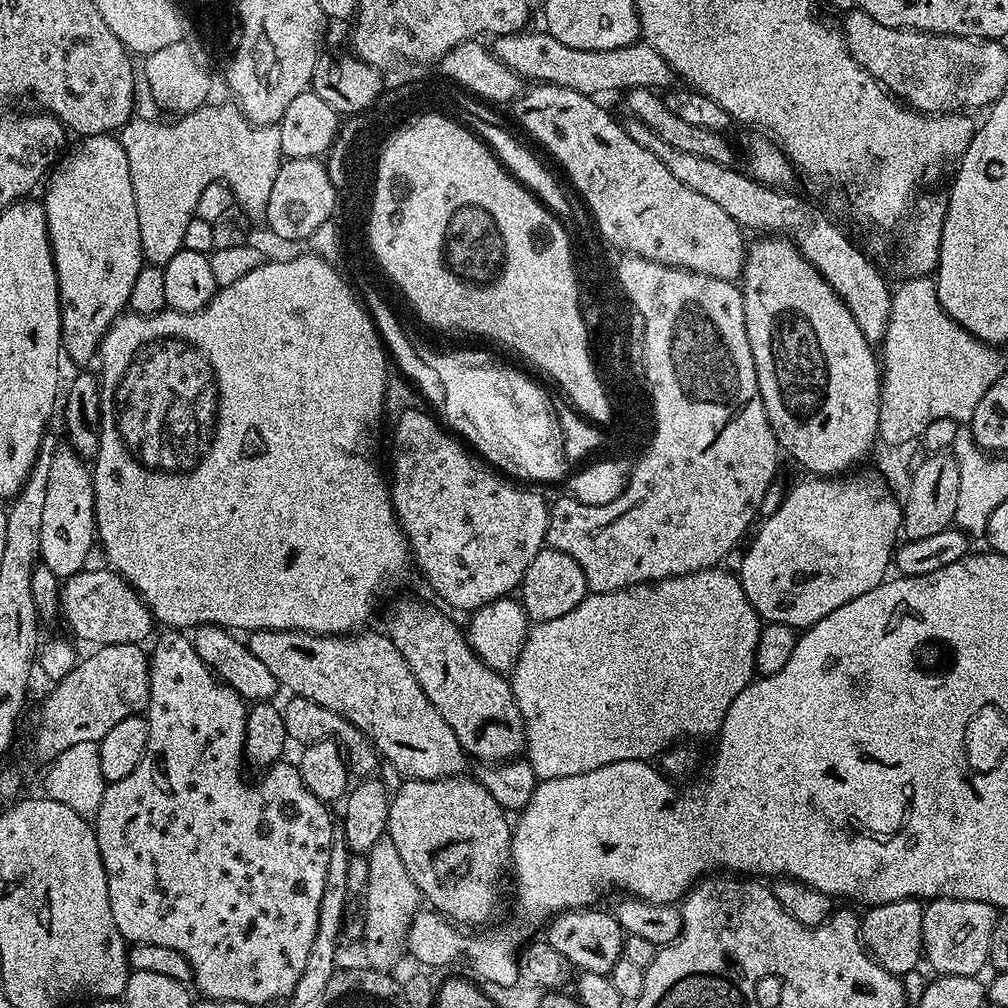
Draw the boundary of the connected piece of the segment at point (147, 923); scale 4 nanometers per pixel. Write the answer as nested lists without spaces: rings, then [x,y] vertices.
[[[164,630],[160,641],[153,646],[152,652],[150,648],[148,656],[146,750],[138,766],[134,766],[129,776],[105,787],[104,797],[94,819],[94,827],[98,838],[98,850],[102,854],[102,866],[106,870],[110,914],[114,918],[114,926],[118,926],[125,941],[129,945],[153,944],[178,950],[192,967],[194,988],[197,993],[200,991],[201,997],[226,1002],[246,1002],[250,1006],[256,1006],[256,1004],[272,1004],[275,1000],[287,1001],[306,967],[310,948],[318,932],[319,906],[322,890],[325,889],[326,870],[330,856],[334,852],[332,842],[334,817],[328,813],[329,805],[325,801],[319,800],[314,794],[310,794],[310,790],[306,790],[300,769],[295,763],[273,764],[261,775],[264,777],[257,784],[247,784],[240,777],[240,764],[245,763],[244,735],[247,717],[248,708],[245,700],[229,684],[218,682],[212,669],[202,662],[202,658],[198,658],[191,639],[183,631]]]

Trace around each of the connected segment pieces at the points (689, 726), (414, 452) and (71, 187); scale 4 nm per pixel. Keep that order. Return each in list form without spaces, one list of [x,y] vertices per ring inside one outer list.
[[[720,566],[703,568],[700,572],[691,572],[685,576],[670,576],[666,580],[657,580],[646,584],[634,584],[631,588],[620,588],[617,592],[594,592],[585,596],[582,602],[578,602],[578,606],[574,606],[574,610],[570,610],[570,614],[562,614],[562,618],[550,618],[550,622],[542,622],[541,624],[533,623],[529,627],[528,634],[524,638],[522,650],[516,659],[516,664],[510,670],[510,683],[512,693],[516,699],[516,705],[522,714],[522,722],[524,723],[526,759],[528,765],[534,770],[537,781],[549,780],[550,778],[570,778],[574,774],[586,774],[586,770],[598,770],[598,766],[610,766],[610,762],[626,762],[627,760],[651,761],[653,759],[652,756],[657,755],[656,757],[659,757],[661,754],[669,751],[677,742],[687,741],[684,740],[687,736],[709,736],[709,738],[712,738],[719,733],[722,722],[726,718],[726,710],[730,710],[730,702],[734,702],[734,698],[738,698],[738,694],[742,694],[742,690],[746,690],[746,686],[751,684],[757,675],[754,654],[756,653],[762,627],[760,616],[754,610],[750,598],[746,598],[744,587],[740,584],[739,575],[735,571],[723,572],[722,569],[723,567]]]
[[[414,407],[399,413],[395,417],[396,433],[393,434],[392,440],[396,443],[396,453],[393,454],[392,460],[396,463],[396,473],[390,476],[392,509],[396,512],[396,521],[400,524],[400,529],[408,538],[408,546],[411,555],[414,557],[414,568],[416,564],[417,570],[424,575],[425,582],[449,604],[449,606],[447,605],[449,609],[461,608],[465,614],[470,614],[475,610],[484,608],[487,604],[494,603],[496,600],[511,597],[519,589],[522,578],[526,574],[526,566],[530,566],[530,562],[534,562],[534,558],[540,553],[541,548],[545,547],[548,538],[548,510],[550,504],[547,499],[544,501],[542,493],[531,492],[533,490],[531,487],[517,486],[505,479],[503,475],[497,474],[491,467],[486,466],[484,460],[473,455],[451,431],[445,430],[439,424],[440,429],[436,425],[438,420],[435,415],[433,415],[434,417],[427,416],[426,413],[420,411],[419,407]]]
[[[112,134],[85,136],[79,143],[77,148],[69,147],[51,169],[42,203],[58,278],[62,352],[67,359],[69,356],[72,360],[88,360],[99,353],[100,343],[104,341],[108,328],[128,308],[130,289],[134,286],[134,278],[138,278],[145,258],[140,245],[138,210],[134,206],[134,186],[130,182],[126,150]]]

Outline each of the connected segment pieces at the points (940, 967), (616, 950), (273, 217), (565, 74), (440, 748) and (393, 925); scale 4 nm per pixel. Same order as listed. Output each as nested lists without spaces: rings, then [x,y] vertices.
[[[938,898],[924,904],[922,914],[922,942],[924,943],[923,959],[933,968],[933,973],[942,976],[975,976],[981,975],[983,968],[989,967],[990,934],[994,934],[994,922],[997,909],[986,902],[959,900],[958,898]]]
[[[599,907],[570,908],[549,919],[547,944],[563,958],[569,960],[573,969],[590,974],[611,976],[624,954],[626,934],[611,911],[599,912]]]
[[[294,158],[285,159],[281,163],[278,174],[274,178],[274,187],[270,190],[270,202],[263,217],[268,220],[268,228],[280,240],[300,240],[307,241],[308,237],[314,234],[322,223],[333,219],[334,213],[338,208],[337,190],[333,186],[328,173],[327,163],[320,158]]]
[[[532,31],[498,36],[494,40],[497,58],[525,81],[557,84],[583,96],[600,98],[603,92],[627,94],[631,88],[664,90],[669,87],[667,84],[674,80],[674,73],[666,58],[662,58],[662,54],[658,54],[658,50],[654,50],[654,46],[649,44],[637,42],[630,46],[616,46],[610,50],[574,50],[574,46],[558,42],[558,38],[549,36],[547,31]]]
[[[258,630],[247,633],[246,643],[250,654],[266,665],[274,674],[277,685],[292,696],[310,698],[326,710],[334,710],[343,720],[349,720],[353,728],[364,733],[373,748],[409,780],[441,780],[443,776],[459,776],[465,771],[466,753],[454,730],[446,726],[446,718],[434,710],[430,698],[418,686],[418,678],[406,666],[406,658],[398,654],[394,642],[383,631],[360,630],[355,634],[342,636],[316,636],[312,632],[291,632],[290,630]]]
[[[387,834],[378,838],[366,853],[368,862],[368,884],[364,887],[364,956],[375,969],[392,970],[406,952],[408,928],[412,918],[422,908],[422,897],[410,870],[402,862],[394,847],[394,838]]]

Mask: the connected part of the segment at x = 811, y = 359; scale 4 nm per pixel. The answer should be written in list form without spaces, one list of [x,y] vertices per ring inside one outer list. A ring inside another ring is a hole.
[[[756,238],[747,245],[744,258],[744,274],[742,283],[739,285],[740,293],[744,299],[746,310],[746,338],[750,338],[750,354],[754,354],[754,370],[758,378],[758,390],[764,403],[764,409],[768,415],[770,426],[776,435],[776,443],[781,449],[784,448],[805,468],[805,473],[817,476],[829,477],[840,476],[849,470],[855,469],[860,459],[872,448],[872,443],[878,440],[878,410],[880,409],[880,378],[882,375],[881,365],[878,363],[878,356],[874,353],[873,345],[858,330],[858,322],[854,322],[854,314],[845,306],[834,289],[822,278],[818,269],[807,260],[795,244],[787,238]]]

